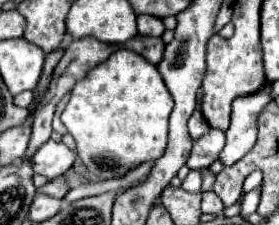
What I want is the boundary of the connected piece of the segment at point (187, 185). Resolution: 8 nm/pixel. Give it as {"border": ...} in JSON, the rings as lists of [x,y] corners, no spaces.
{"border":[[[189,171],[189,175],[187,175],[187,179],[183,181],[181,189],[191,191],[191,193],[199,193],[199,191],[201,191],[201,175],[199,175],[199,171]]]}

